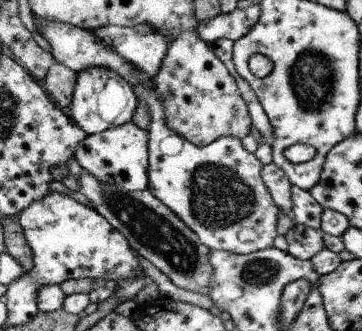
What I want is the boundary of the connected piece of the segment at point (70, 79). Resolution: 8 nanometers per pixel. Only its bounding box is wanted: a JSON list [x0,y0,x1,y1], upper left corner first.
[42,63,78,107]

